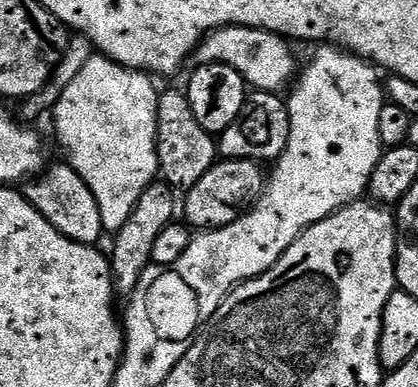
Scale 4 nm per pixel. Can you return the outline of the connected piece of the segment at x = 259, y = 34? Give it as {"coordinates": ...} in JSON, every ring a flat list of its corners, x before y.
{"coordinates":[[231,24,229,28,218,28,214,32,209,32,196,45,194,56,200,64,225,64,238,70,245,85,251,86,255,91,280,94,283,93,284,87,287,89,293,83,298,72,296,60,292,57,289,47,289,41,283,36,275,36,274,33,261,28]]}

